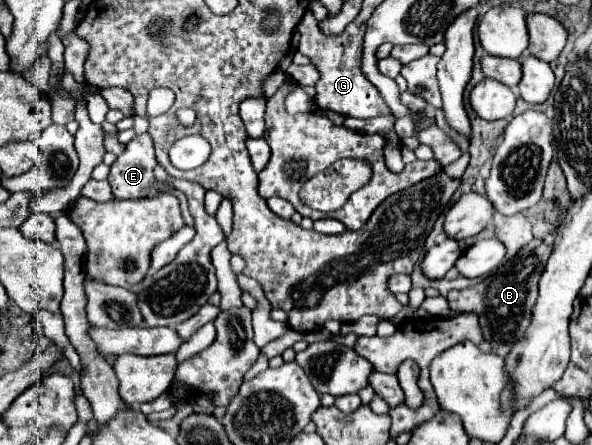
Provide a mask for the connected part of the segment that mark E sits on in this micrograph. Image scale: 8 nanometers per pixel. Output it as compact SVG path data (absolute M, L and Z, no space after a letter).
M148 133L136 135L126 151L116 159L110 169L108 181L116 199L140 199L160 195L154 167L158 165L152 139Z

